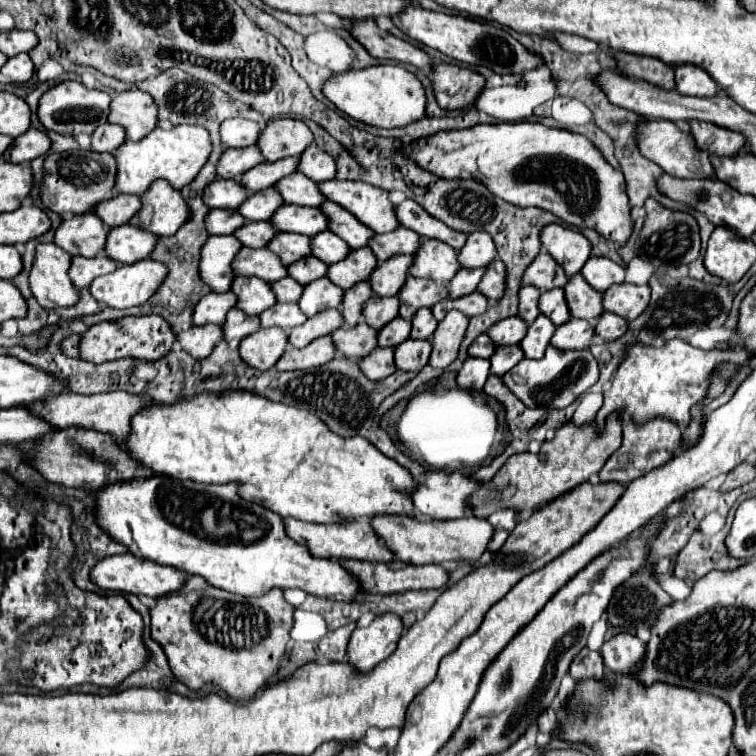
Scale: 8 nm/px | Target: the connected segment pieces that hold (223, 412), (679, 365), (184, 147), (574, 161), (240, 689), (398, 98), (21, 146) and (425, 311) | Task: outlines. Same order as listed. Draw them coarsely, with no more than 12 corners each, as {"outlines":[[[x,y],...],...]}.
{"outlines":[[[252,392],[132,418],[144,468],[282,518],[414,518],[366,438]],[[632,342],[604,390],[598,428],[614,410],[636,422],[688,424],[722,362],[742,366],[704,414],[750,374],[746,350]],[[156,126],[116,148],[114,192],[158,178],[180,190],[212,150],[208,130]],[[536,122],[440,130],[400,154],[616,246],[624,174]],[[190,576],[150,634],[196,692],[248,700],[288,658],[294,606]],[[402,66],[336,74],[324,96],[354,120],[426,118],[426,90]],[[30,128],[12,140],[2,158],[22,164],[46,154],[50,138]],[[430,308],[412,318],[412,338],[430,338],[436,320]]]}

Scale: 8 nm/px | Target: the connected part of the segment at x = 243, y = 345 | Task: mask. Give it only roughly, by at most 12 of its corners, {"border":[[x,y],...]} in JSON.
{"border":[[262,328],[240,342],[240,358],[270,370],[288,344],[282,328]]}

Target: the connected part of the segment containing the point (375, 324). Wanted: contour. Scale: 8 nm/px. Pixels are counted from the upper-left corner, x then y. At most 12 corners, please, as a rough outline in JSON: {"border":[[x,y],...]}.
{"border":[[372,296],[362,316],[372,328],[398,316],[398,298]]}

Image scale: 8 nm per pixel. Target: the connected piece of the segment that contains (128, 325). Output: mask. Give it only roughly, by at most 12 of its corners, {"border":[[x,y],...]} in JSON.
{"border":[[124,316],[80,334],[82,360],[156,360],[172,328],[160,316]]}

